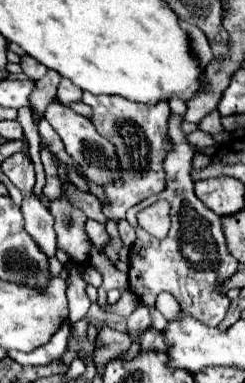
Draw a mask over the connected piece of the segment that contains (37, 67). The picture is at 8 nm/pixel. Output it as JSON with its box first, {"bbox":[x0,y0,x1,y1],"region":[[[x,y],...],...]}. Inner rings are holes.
{"bbox":[21,55,47,81],"region":[[[29,55],[21,57],[21,67],[23,67],[23,73],[33,81],[39,81],[47,73],[47,67],[43,67],[43,63],[39,63],[37,59],[33,59]]]}

